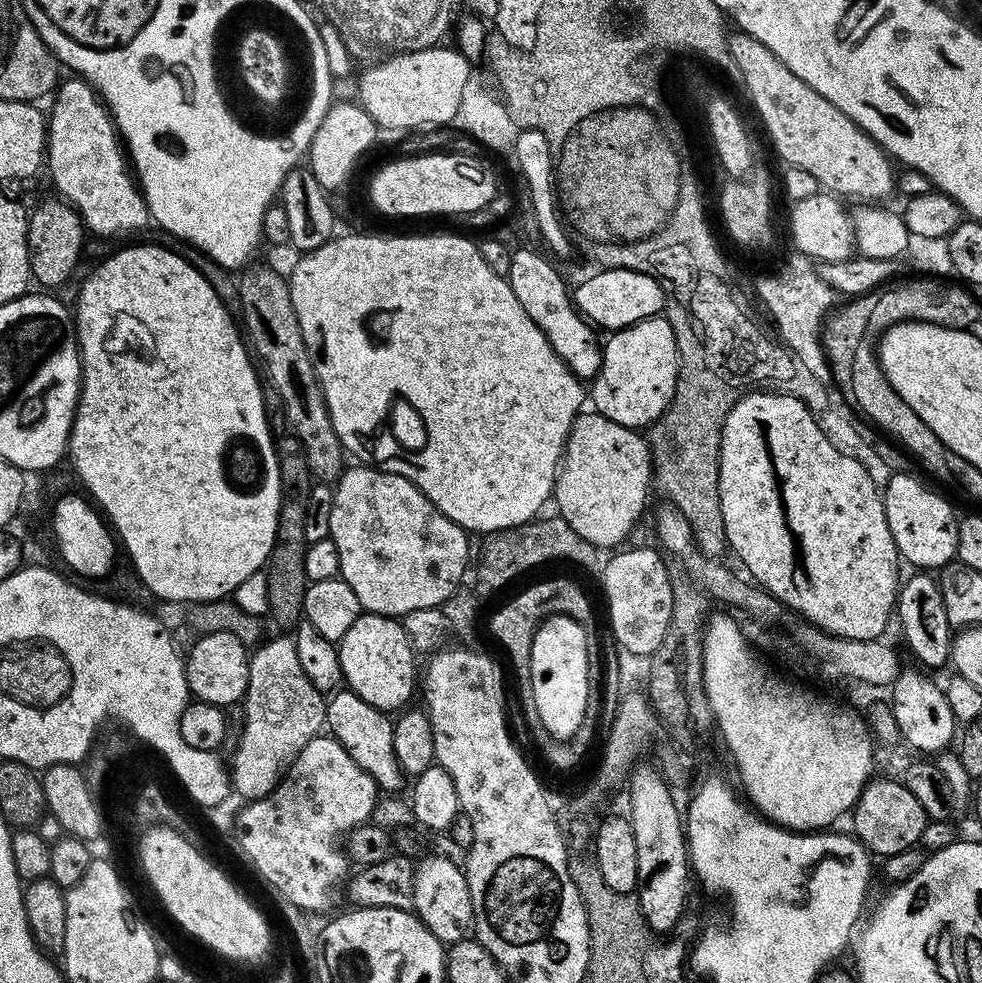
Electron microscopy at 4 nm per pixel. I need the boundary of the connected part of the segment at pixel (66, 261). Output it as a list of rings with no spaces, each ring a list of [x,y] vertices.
[[[63,198],[44,200],[36,209],[31,209],[28,218],[28,270],[33,281],[41,284],[41,289],[56,290],[72,276],[80,251],[84,248],[86,229],[84,221],[76,209]]]

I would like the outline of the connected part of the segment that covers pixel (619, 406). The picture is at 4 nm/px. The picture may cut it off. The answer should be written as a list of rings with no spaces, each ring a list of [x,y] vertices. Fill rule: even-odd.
[[[661,314],[625,328],[617,328],[602,344],[602,366],[590,382],[591,407],[610,422],[637,430],[657,423],[672,405],[680,357],[676,355],[676,339],[671,319]]]

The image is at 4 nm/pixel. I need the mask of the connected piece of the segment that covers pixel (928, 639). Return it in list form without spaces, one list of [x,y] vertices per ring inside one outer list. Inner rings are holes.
[[[912,574],[903,581],[896,597],[895,615],[900,615],[900,632],[910,651],[925,669],[940,668],[949,663],[952,654],[954,629],[946,618],[946,602],[942,602],[940,581],[932,574]]]

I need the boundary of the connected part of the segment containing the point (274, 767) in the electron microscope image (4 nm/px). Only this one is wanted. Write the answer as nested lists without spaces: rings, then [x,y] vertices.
[[[280,634],[265,639],[251,653],[248,661],[248,688],[244,691],[244,733],[230,760],[230,784],[245,801],[269,796],[284,778],[296,755],[326,724],[326,700],[314,682],[306,678],[302,662],[298,662],[296,641]]]

